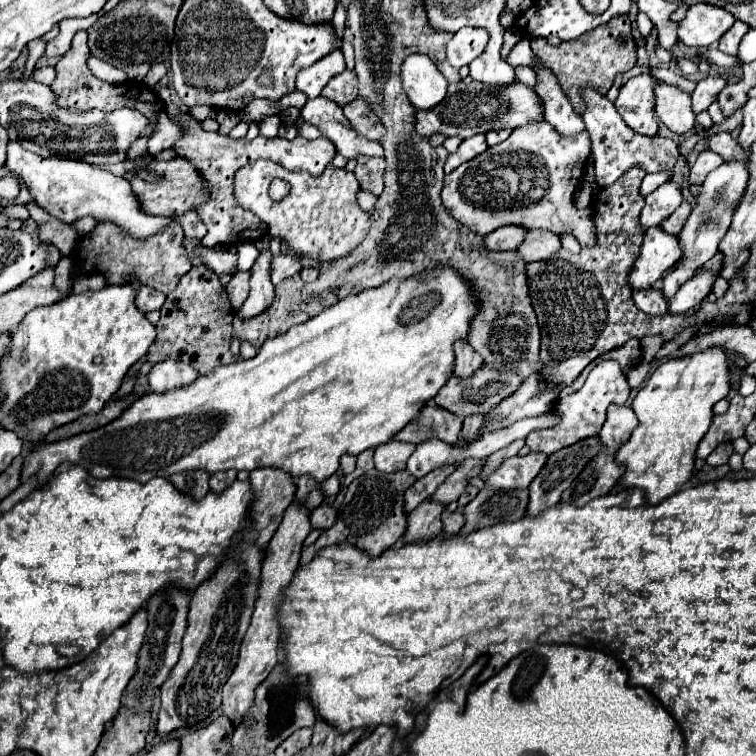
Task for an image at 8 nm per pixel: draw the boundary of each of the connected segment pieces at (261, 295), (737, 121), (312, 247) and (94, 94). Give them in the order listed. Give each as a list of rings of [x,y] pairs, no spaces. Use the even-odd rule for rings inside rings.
[[[268,249],[261,252],[258,260],[254,262],[254,266],[250,268],[250,292],[244,306],[242,306],[242,310],[238,312],[242,318],[250,318],[254,314],[260,314],[274,300],[274,286],[272,286],[270,279],[271,262],[272,254]]]
[[[736,111],[735,114],[722,122],[719,125],[713,125],[709,130],[707,130],[707,134],[711,135],[713,133],[717,133],[719,131],[729,131],[731,132],[736,127],[741,126],[743,120],[742,111]]]
[[[265,159],[242,167],[234,179],[236,202],[268,224],[270,238],[280,238],[290,252],[318,262],[344,258],[366,238],[372,220],[356,202],[358,188],[354,172],[346,168],[326,168],[322,176],[310,178],[310,174],[288,172],[280,164]],[[274,178],[284,178],[292,186],[290,196],[278,204],[268,196],[268,186]]]
[[[78,32],[72,40],[72,48],[56,64],[56,80],[50,84],[50,88],[56,92],[58,104],[70,106],[74,110],[98,108],[98,110],[106,110],[106,112],[112,112],[118,108],[136,108],[146,118],[150,118],[150,126],[142,132],[142,136],[150,136],[154,132],[154,126],[156,126],[156,112],[164,110],[164,102],[158,98],[158,94],[154,90],[150,90],[142,82],[124,82],[122,86],[116,86],[116,84],[108,84],[108,82],[96,78],[88,68],[90,48],[88,48],[86,40],[88,40],[88,34]]]

